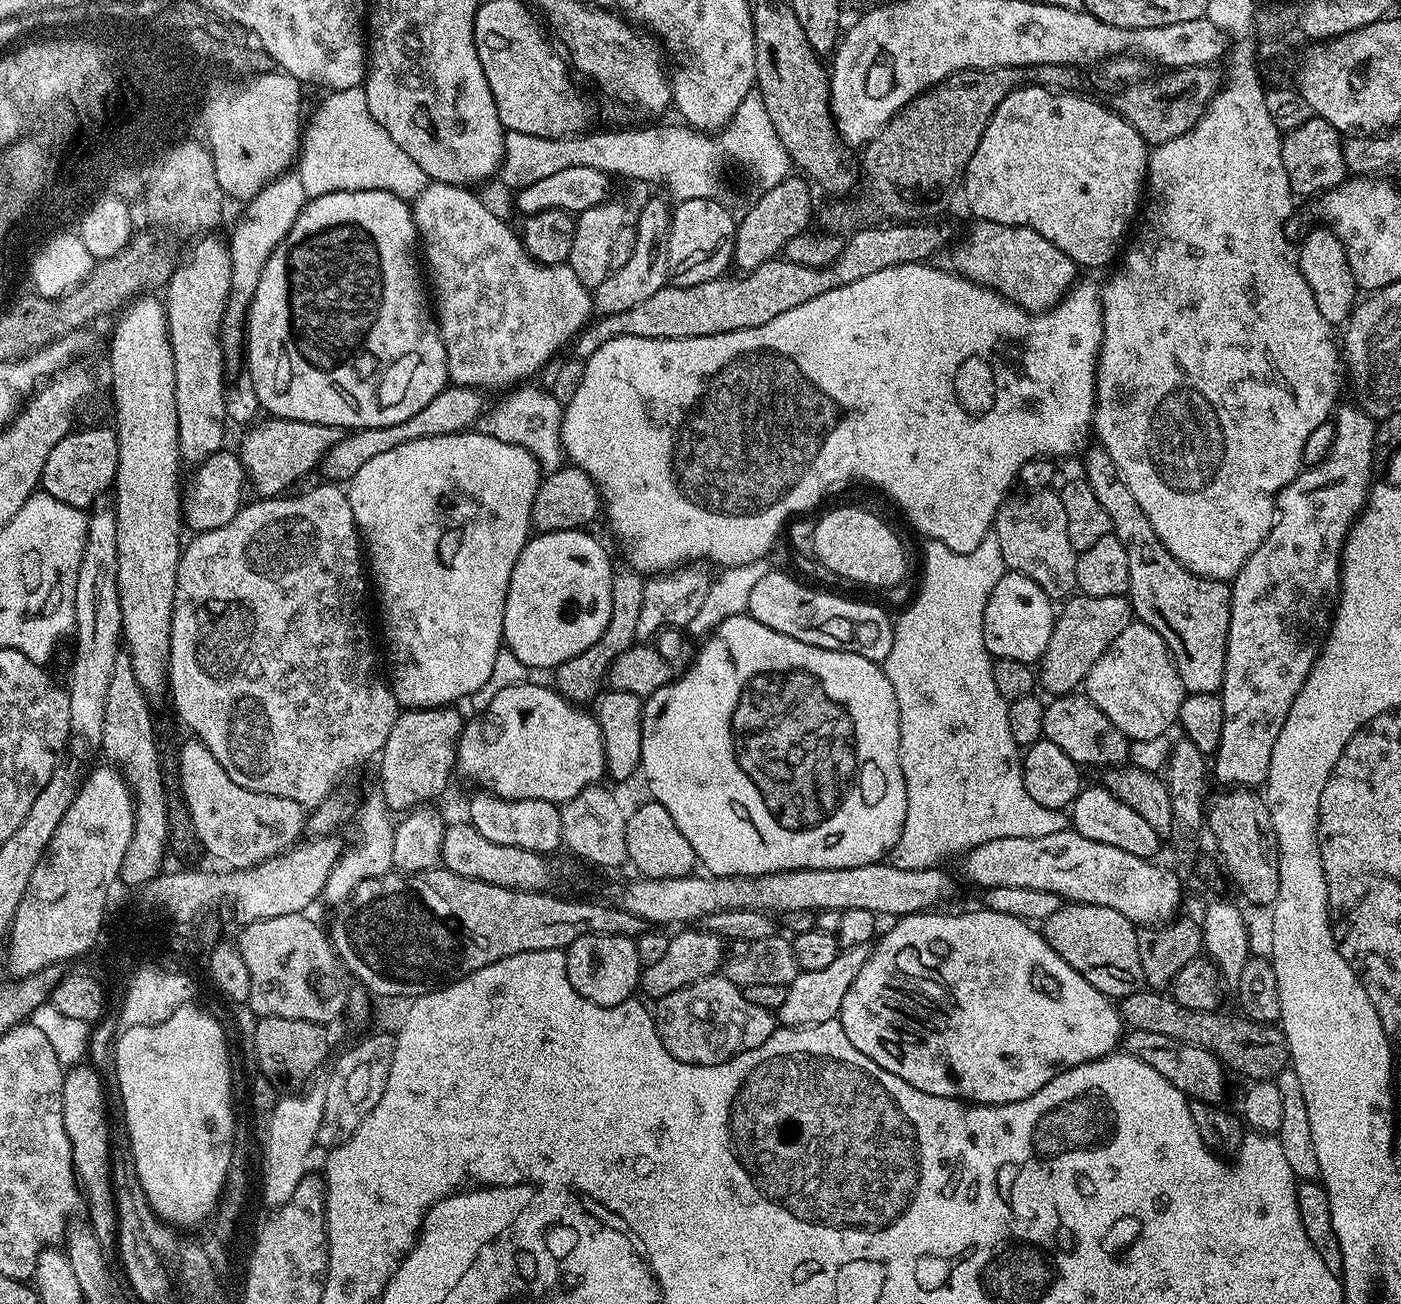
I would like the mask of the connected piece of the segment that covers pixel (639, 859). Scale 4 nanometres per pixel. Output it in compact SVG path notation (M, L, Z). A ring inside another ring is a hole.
M655 802L640 804L636 809L627 813L626 822L626 850L628 851L628 864L636 867L641 877L650 880L665 880L666 878L682 878L693 875L698 861L694 854L694 846L686 842L682 830L670 818L670 810L666 806Z

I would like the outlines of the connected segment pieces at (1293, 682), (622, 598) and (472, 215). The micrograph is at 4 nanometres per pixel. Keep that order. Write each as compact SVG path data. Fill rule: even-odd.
M1341 403L1334 412L1336 429L1334 430L1334 446L1330 446L1330 454L1326 454L1326 458L1322 463L1308 466L1301 470L1276 495L1276 522L1270 530L1270 534L1264 539L1262 546L1258 546L1258 550L1254 550L1254 554L1250 554L1250 558L1244 563L1240 573L1237 576L1233 576L1230 581L1232 590L1230 630L1228 631L1228 645L1226 646L1224 681L1218 693L1222 702L1222 742L1218 742L1218 750L1214 754L1214 780L1216 776L1220 786L1235 786L1256 790L1267 780L1268 771L1270 770L1270 754L1274 754L1274 742L1278 740L1278 730L1282 730L1282 722L1286 722L1294 698L1302 690L1302 686L1306 682L1306 678L1310 674L1317 656L1321 655L1321 641L1329 635L1332 626L1332 617L1334 615L1332 607L1340 590L1340 555L1344 549L1344 539L1348 537L1348 532L1352 529L1352 523L1356 521L1356 517L1363 512L1365 504L1368 503L1368 493L1374 487L1372 468L1374 469L1374 461L1376 459L1374 438L1376 437L1377 421L1369 416L1363 407L1357 406L1355 403L1353 403L1354 405L1343 404Z
M627 566L617 567L612 573L612 589L610 590L610 622L606 626L606 630L602 634L602 638L598 638L598 642L594 642L594 646L590 646L586 650L582 650L582 654L578 654L574 658L570 658L566 662L562 662L554 669L554 686L563 698L568 699L576 704L592 703L601 695L605 682L609 679L609 668L620 654L626 649L637 643L636 630L638 626L638 613L642 610L642 592L644 590L645 577L637 572L634 568Z
M429 182L410 207L419 247L424 247L422 264L430 281L434 315L446 346L448 378L453 385L477 390L519 385L527 381L527 376L535 377L557 355L556 351L589 323L594 312L593 293L578 282L572 267L567 262L537 264L524 249L523 239L512 233L513 225L490 214L467 187Z

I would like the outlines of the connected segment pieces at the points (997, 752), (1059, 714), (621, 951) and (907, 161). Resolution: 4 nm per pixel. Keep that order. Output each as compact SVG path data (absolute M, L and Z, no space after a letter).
M989 534L978 542L975 550L966 554L952 552L942 542L928 540L924 548L924 581L920 584L920 593L916 601L894 620L893 645L890 652L882 662L886 678L890 678L890 686L894 686L894 698L898 698L898 718L900 719L900 761L902 762L902 774L906 782L906 798L908 809L906 810L906 822L902 826L902 834L898 842L892 847L890 862L902 870L922 870L923 868L935 868L947 856L953 858L968 852L971 848L982 846L982 842L990 842L994 838L1022 838L1023 836L1035 836L1042 838L1046 834L1058 834L1065 831L1070 824L1070 816L1067 811L1038 806L1034 798L1026 794L1024 785L1024 765L1022 763L1022 748L1016 744L1010 732L1010 723L1007 718L1009 701L998 694L998 686L994 686L993 663L994 658L988 652L984 641L984 611L986 602L990 598L990 590L998 586L998 578L1005 574L1002 550L998 547L998 538L995 534Z
M1086 694L1057 695L1044 705L1042 718L1043 739L1054 742L1058 750L1064 753L1075 764L1104 764L1103 766L1120 766L1129 759L1130 741L1128 737L1090 702Z
M583 936L566 950L566 974L570 978L570 986L574 986L582 998L598 1006L613 1008L633 999L635 992L632 991L640 988L641 971L636 941L631 936Z
M1037 64L1031 68L982 68L979 70L969 70L966 72L956 72L949 76L947 80L940 81L939 84L923 91L916 99L912 100L904 108L901 108L892 121L881 130L863 149L864 152L864 172L862 168L862 180L868 183L868 189L861 194L860 200L852 201L844 198L837 199L836 204L832 204L824 212L823 226L829 233L843 233L843 228L847 230L856 230L865 222L928 222L933 218L940 218L944 211L948 208L948 200L952 200L961 191L964 183L964 171L970 162L970 158L974 158L974 150L978 150L978 142L982 138L982 134L986 130L986 126L990 122L990 118L994 114L994 110L998 110L998 106L1002 102L1002 98L1006 98L1016 88L1023 88L1028 85L1037 88L1048 88L1052 92L1066 92L1075 89L1077 69L1072 66L1065 66L1063 64Z

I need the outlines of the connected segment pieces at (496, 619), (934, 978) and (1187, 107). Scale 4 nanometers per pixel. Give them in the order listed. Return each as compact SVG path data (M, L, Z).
M465 430L454 434L442 434L434 438L414 438L410 442L402 442L400 446L394 446L394 450L386 450L382 454L376 455L375 458L370 458L370 462L366 462L366 466L362 466L362 470L358 470L358 474L354 474L352 479L347 481L346 491L350 502L350 514L354 514L354 522L359 531L363 547L366 549L366 564L370 569L370 580L374 585L374 592L376 588L376 600L380 603L380 616L384 619L384 640L388 643L388 660L392 663L390 687L397 705L401 709L443 708L455 705L457 703L455 700L467 701L475 692L482 690L482 686L490 679L490 673L494 670L494 658L498 658L498 654L502 650L504 607L506 606L506 594L510 586L510 574L514 570L514 562L518 562L518 554L522 554L522 550L528 545L530 533L533 531L531 508L534 506L535 494L540 488L541 481L542 469L540 461L536 459L534 454L530 454L530 450L526 450L522 446L514 446L510 442L498 442L498 438L487 436L485 432L479 430Z
M983 906L977 908L977 912L956 912L953 916L947 916L944 910L929 910L918 912L915 916L901 916L884 937L881 935L875 941L874 947L868 953L868 961L864 963L862 970L858 970L858 978L854 978L846 998L842 998L838 1019L842 1030L846 1030L846 1038L850 1038L850 1046L866 1054L866 1058L882 1066L882 1070L898 1074L902 1082L910 1082L910 1086L926 1094L973 1104L1022 1102L1022 1098L1030 1098L1030 1094L1042 1090L1042 1086L1046 1086L1046 1082L1054 1079L1059 1072L1113 1055L1122 1040L1119 1007L1109 997L1103 996L1097 988L1090 986L1090 982L1086 982L1086 978L1082 978L1078 970L1071 968L1063 958L1058 958L1050 942L1046 942L1046 938L1037 929L1035 932L1032 929L1035 927L1029 921L1014 914L998 914Z
M1208 66L1173 68L1165 71L1163 73L1165 76L1160 76L1157 80L1142 81L1143 79L1141 79L1139 82L1129 83L1123 89L1125 92L1114 101L1114 107L1130 122L1130 126L1134 126L1134 130L1138 130L1138 134L1142 134L1144 141L1149 146L1168 142L1170 138L1176 138L1178 134L1186 134L1186 130L1190 130L1199 122L1204 114L1204 109L1211 105L1212 98L1218 91L1218 80L1216 84L1216 76L1212 71L1213 69Z

